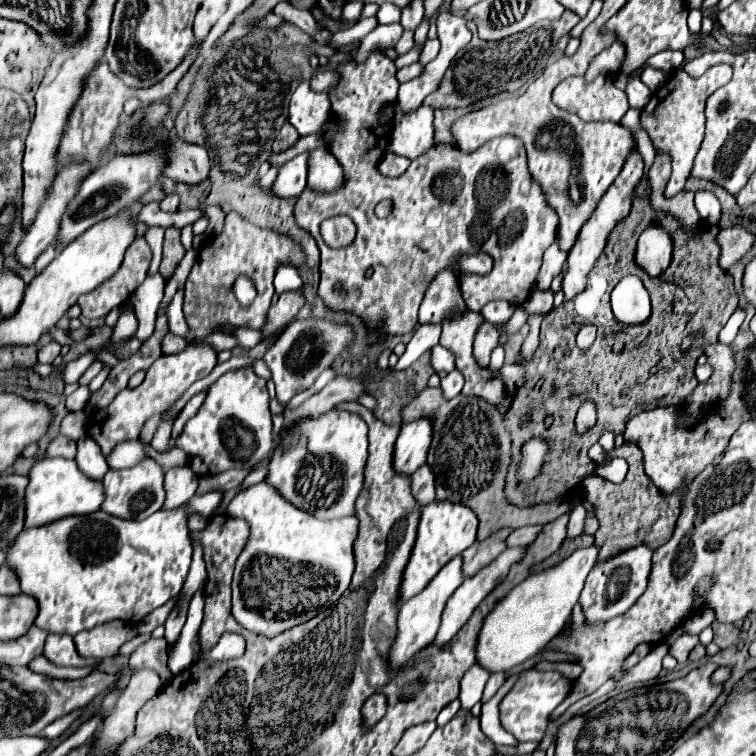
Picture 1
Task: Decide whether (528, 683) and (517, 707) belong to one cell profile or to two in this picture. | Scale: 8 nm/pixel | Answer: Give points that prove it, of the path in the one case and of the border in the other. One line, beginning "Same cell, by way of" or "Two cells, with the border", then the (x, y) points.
Same cell, by way of (522, 695)

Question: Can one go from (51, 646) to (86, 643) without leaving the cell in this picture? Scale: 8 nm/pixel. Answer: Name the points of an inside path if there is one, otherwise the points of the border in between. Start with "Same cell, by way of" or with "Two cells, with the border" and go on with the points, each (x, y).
Two cells, with the border (74, 637), (77, 652), (81, 656), (84, 656), (85, 658), (99, 660)

